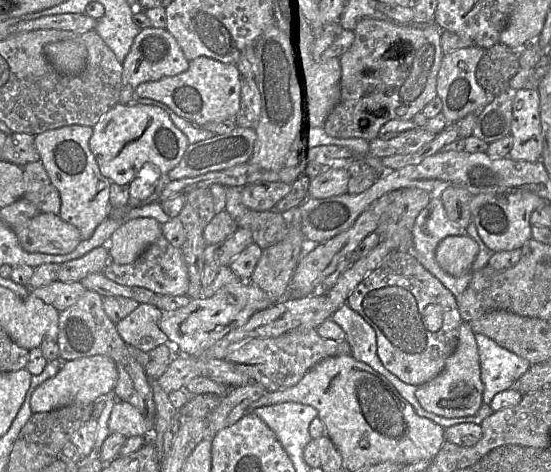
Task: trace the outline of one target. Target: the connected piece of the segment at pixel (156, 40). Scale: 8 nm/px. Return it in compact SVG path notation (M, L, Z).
M150 27L141 30L135 37L122 66L122 84L118 104L127 105L132 102L134 92L140 84L181 74L188 69L189 61L170 32L166 29Z

